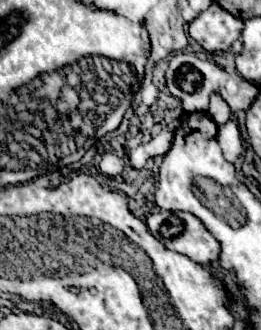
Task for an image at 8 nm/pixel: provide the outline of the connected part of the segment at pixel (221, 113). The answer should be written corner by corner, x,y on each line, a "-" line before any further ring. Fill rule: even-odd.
220,93
210,95
208,113
216,121
219,128
226,124
232,114

